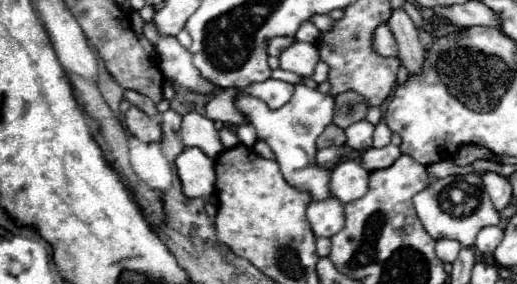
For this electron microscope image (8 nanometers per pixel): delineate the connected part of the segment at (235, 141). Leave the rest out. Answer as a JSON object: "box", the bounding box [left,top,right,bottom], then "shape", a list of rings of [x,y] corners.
{"box":[219,128,239,150],"shape":[[[221,128],[219,136],[221,136],[221,144],[223,144],[227,150],[239,146],[239,138],[237,138],[237,134],[235,134],[233,130],[229,130],[229,128]]]}

